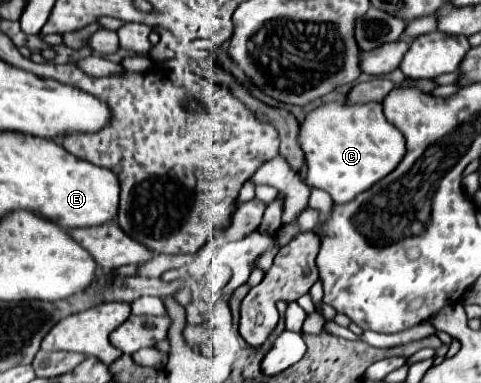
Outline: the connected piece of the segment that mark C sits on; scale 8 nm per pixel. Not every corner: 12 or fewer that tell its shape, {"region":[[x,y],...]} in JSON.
{"region":[[382,104],[300,124],[308,186],[346,204],[406,154]]}

